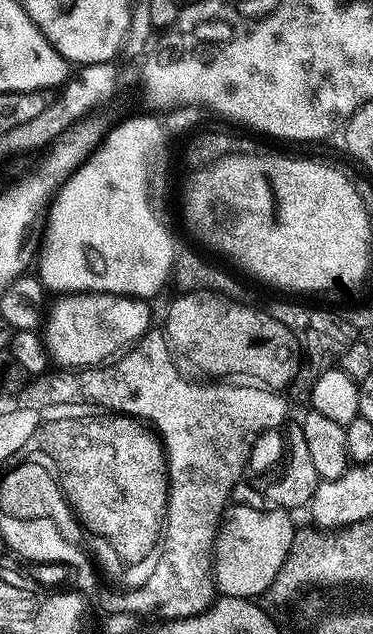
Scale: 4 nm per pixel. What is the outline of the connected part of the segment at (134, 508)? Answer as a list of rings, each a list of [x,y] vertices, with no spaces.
[[[52,406],[52,418],[54,414],[58,416],[60,414],[60,448],[54,448],[54,456],[60,460],[60,466],[62,466],[62,482],[64,482],[64,490],[68,490],[68,498],[72,498],[72,502],[76,502],[80,514],[86,519],[88,526],[92,527],[92,530],[100,530],[104,544],[107,547],[111,547],[111,553],[122,554],[124,558],[130,558],[130,560],[136,560],[140,558],[142,554],[151,555],[155,551],[155,544],[161,541],[162,527],[164,524],[164,513],[168,511],[168,492],[167,489],[162,488],[162,467],[165,465],[164,450],[160,440],[153,434],[149,434],[143,430],[145,427],[140,425],[135,419],[127,416],[92,416],[92,458],[86,456],[84,452],[74,452],[72,454],[72,448],[70,448],[70,440],[64,442],[64,438],[70,438],[70,422],[68,420],[68,414],[70,413],[70,420],[75,420],[77,415],[70,412],[69,407],[66,406]]]

